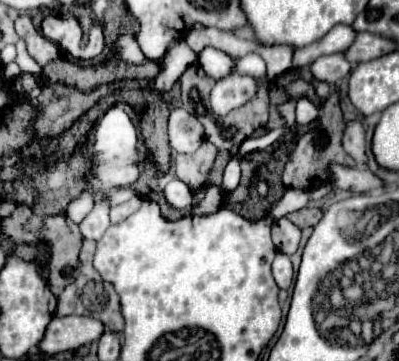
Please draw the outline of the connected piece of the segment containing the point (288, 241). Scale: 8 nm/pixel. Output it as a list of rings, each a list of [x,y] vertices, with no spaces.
[[[280,218],[272,226],[272,240],[274,246],[284,254],[294,254],[300,244],[300,228],[292,224],[288,218]]]

